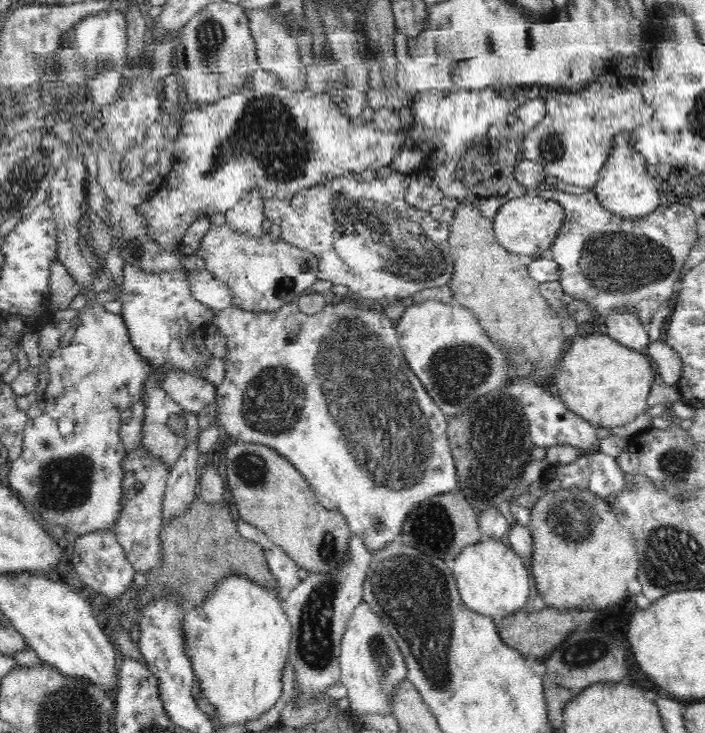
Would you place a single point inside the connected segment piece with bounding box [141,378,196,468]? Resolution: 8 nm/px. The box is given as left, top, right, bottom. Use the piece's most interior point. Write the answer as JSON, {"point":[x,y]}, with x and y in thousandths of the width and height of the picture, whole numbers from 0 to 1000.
{"point":[221,595]}

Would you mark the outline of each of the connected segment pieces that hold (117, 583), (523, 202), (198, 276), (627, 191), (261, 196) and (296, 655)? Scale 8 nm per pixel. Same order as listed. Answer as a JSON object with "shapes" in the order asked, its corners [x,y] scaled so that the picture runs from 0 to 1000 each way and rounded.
{"shapes":[[[[159,720],[111,730],[99,750],[96,772],[119,794],[125,812],[143,810],[157,819],[170,816],[182,802],[190,804],[191,776]]],[[[745,265],[715,276],[698,302],[704,329],[722,345],[733,348],[743,362],[750,363],[756,355],[766,352],[766,349],[780,349],[782,336],[800,306],[800,299],[801,289],[793,276],[782,270],[755,265],[746,267]]],[[[292,367],[267,368],[267,379],[274,405],[309,427],[329,416],[329,400],[318,386],[306,382]]],[[[882,179],[877,181],[872,186],[870,199],[871,207],[858,221],[855,231],[851,233],[851,243],[840,258],[845,263],[851,280],[862,286],[862,291],[891,302],[916,296],[918,292],[928,289],[936,278],[936,267],[930,258],[928,241],[918,232],[918,221],[913,214],[905,211],[904,205],[899,205],[894,180]]],[[[365,254],[340,270],[340,276],[319,289],[321,304],[340,319],[369,322],[372,319],[374,292],[376,262]]],[[[496,729],[491,761],[479,775],[443,780],[417,805],[403,812],[401,829],[414,851],[410,887],[417,914],[414,959],[418,963],[464,952],[468,936],[484,928],[482,879],[499,832],[515,820],[515,799],[529,757],[509,729]]]]}

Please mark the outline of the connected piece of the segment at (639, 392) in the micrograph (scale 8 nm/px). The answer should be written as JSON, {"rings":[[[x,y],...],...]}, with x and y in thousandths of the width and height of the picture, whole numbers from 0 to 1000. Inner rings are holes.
{"rings":[[[843,453],[824,461],[810,462],[796,488],[787,521],[796,547],[813,565],[823,568],[845,584],[871,584],[899,574],[908,565],[912,565],[913,559],[921,557],[916,546],[925,532],[929,514],[930,505],[925,502],[922,488],[915,479],[879,471],[865,457]]]}

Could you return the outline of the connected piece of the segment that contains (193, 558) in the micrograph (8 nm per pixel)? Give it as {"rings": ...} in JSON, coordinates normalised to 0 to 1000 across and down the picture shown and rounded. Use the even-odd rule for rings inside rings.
{"rings":[[[278,674],[275,682],[267,688],[267,693],[258,701],[241,707],[235,715],[231,715],[224,734],[227,735],[227,772],[210,778],[206,783],[209,805],[213,805],[217,813],[243,810],[251,805],[252,809],[257,809],[257,819],[267,819],[267,824],[277,828],[284,821],[289,821],[295,805],[301,805],[301,799],[323,783],[346,783],[372,799],[397,804],[389,784],[380,776],[372,746],[363,738],[352,737],[338,726],[336,711],[332,711],[326,701],[322,683],[292,685]]]}

